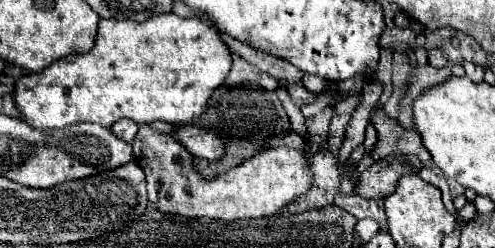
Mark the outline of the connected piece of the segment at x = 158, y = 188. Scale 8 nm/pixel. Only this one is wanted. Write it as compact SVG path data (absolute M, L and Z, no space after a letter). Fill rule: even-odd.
M140 125L134 141L134 159L144 169L148 181L148 199L162 213L182 217L210 217L220 221L258 219L278 215L280 207L306 193L312 185L312 171L304 155L292 147L280 145L256 153L232 171L214 179L204 179L194 171L194 157L182 149L174 135L164 135L152 125Z

